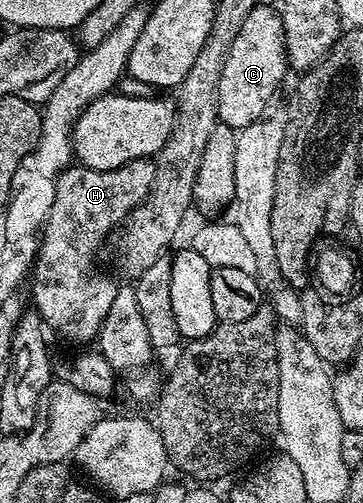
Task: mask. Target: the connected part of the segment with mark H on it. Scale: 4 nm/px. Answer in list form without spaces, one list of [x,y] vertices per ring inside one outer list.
[[[143,157],[142,159],[134,159],[130,163],[126,163],[122,167],[117,169],[111,169],[110,171],[94,171],[93,169],[87,169],[86,166],[73,163],[68,166],[67,169],[62,171],[62,175],[58,175],[58,183],[56,184],[56,190],[54,191],[54,207],[50,207],[50,215],[46,219],[44,224],[44,231],[40,235],[40,250],[36,253],[36,260],[34,262],[34,268],[30,273],[30,281],[32,277],[32,301],[34,304],[35,312],[39,313],[40,320],[44,322],[45,326],[49,330],[52,329],[60,337],[65,337],[68,341],[73,341],[76,347],[84,347],[87,341],[95,342],[100,335],[100,328],[102,323],[106,319],[106,315],[110,311],[110,303],[114,303],[114,295],[118,288],[117,282],[112,282],[110,278],[104,273],[92,273],[92,268],[96,265],[96,252],[104,245],[104,240],[113,236],[114,230],[123,225],[124,221],[131,215],[131,213],[139,207],[143,201],[148,197],[148,192],[152,190],[152,184],[156,178],[156,163],[153,158]]]

